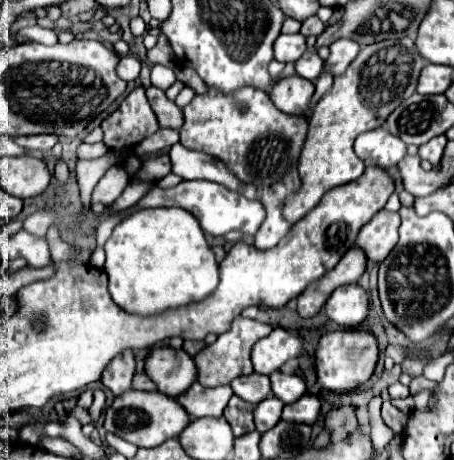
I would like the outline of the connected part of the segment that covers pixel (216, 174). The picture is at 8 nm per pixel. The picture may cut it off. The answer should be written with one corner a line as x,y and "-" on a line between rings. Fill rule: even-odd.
175,144
171,148
171,164
173,164
173,174
181,176
183,180
211,180
217,184
223,184
247,198
259,198
257,196
257,186
241,182
237,176
233,176
227,166
203,152
189,150
181,144

